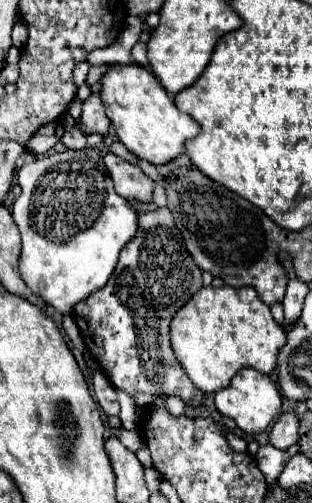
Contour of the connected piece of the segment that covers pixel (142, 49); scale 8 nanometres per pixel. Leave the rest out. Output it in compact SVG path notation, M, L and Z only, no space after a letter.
M140 42L136 43L131 50L131 55L136 63L148 67L146 44Z

